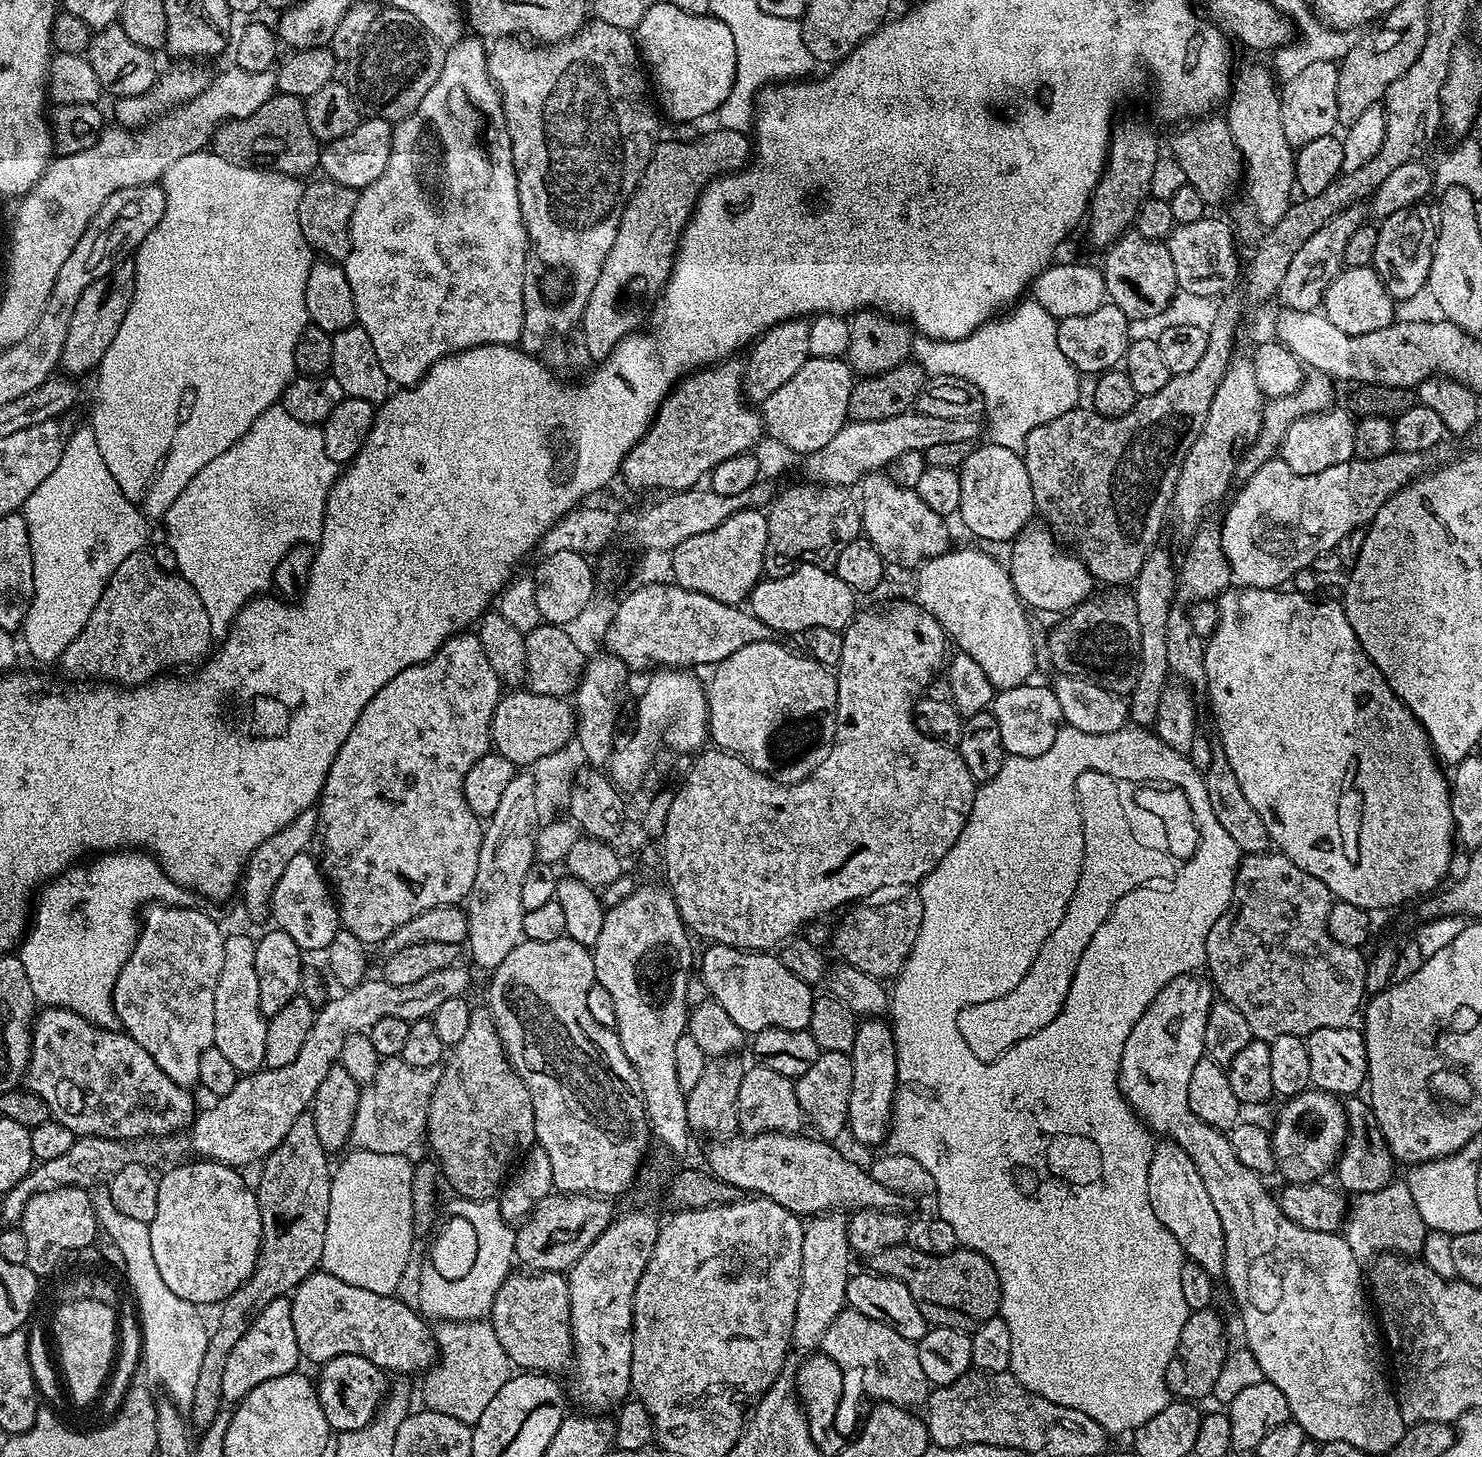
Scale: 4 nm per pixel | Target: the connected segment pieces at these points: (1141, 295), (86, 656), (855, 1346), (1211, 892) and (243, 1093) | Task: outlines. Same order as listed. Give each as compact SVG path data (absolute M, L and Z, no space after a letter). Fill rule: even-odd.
M1129 230L1103 253L1102 271L1107 299L1124 311L1129 321L1148 320L1160 316L1178 296L1174 262L1170 258L1167 243L1146 238L1142 233Z
M141 550L130 554L130 558L114 570L102 590L102 598L98 598L98 606L94 606L94 614L90 614L90 622L86 622L86 626L82 626L82 634L66 646L58 664L64 667L68 676L99 678L116 686L135 686L147 684L157 676L169 670L180 670L176 668L184 668L187 664L199 665L209 655L212 643L210 614L206 614L206 606L202 606L202 598L194 594L194 586L179 574L163 572L152 555Z
M845 1307L838 1318L834 1318L830 1330L826 1330L820 1348L838 1367L849 1373L860 1372L860 1384L872 1402L896 1404L909 1410L919 1409L919 1404L920 1407L927 1405L930 1385L918 1363L916 1344L902 1338L902 1334L886 1326L886 1322L874 1322L874 1318L866 1318L866 1314Z
M1125 726L1125 727L1123 727L1123 728L1120 728L1120 729L1119 729L1119 730L1117 730L1117 732L1116 732L1116 733L1108 733L1108 734L1098 734L1098 735L1097 735L1097 736L1091 736L1091 735L1090 735L1090 734L1086 734L1086 733L1080 733L1080 732L1076 732L1076 733L1075 733L1075 735L1073 735L1073 733L1072 733L1072 732L1071 732L1071 731L1068 731L1068 730L1062 730L1062 731L1060 731L1060 733L1059 733L1059 734L1058 734L1058 738L1057 738L1057 739L1056 739L1056 741L1055 741L1055 742L1054 742L1054 746L1052 746L1052 747L1051 747L1051 748L1050 748L1050 750L1046 750L1046 754L1038 754L1038 755L1037 755L1037 756L1035 756L1035 757L1034 757L1034 758L1022 758L1022 757L1021 757L1021 756L1008 756L1008 757L1007 757L1007 759L1005 759L1005 762L1004 762L1004 765L1003 765L1003 766L1002 766L1002 770L998 770L998 774L994 774L994 778L990 778L990 779L989 779L989 780L986 780L986 781L983 781L983 783L981 783L981 784L980 784L980 785L979 785L979 787L977 787L977 790L976 790L976 797L975 797L975 798L974 798L974 806L973 806L973 807L972 807L972 809L971 809L971 810L970 810L970 814L969 814L969 815L968 815L968 821L967 821L967 822L966 822L966 826L962 826L962 834L958 834L958 842L954 842L954 846L950 846L950 850L946 850L946 854L945 854L945 855L944 855L944 856L943 856L943 857L942 857L942 858L941 858L941 859L940 859L940 861L939 861L939 862L938 862L938 866L934 866L934 870L930 870L930 874L926 874L926 875L925 875L925 876L924 876L924 879L923 879L923 880L921 880L921 881L920 881L920 883L919 883L919 885L918 885L918 887L919 887L919 889L920 889L920 897L921 897L921 898L922 898L922 926L921 926L921 927L920 927L920 933L919 933L919 934L918 934L918 938L917 938L917 939L916 939L916 941L915 941L915 942L914 942L914 946L913 946L913 947L912 947L912 949L911 949L911 950L910 950L910 954L909 954L909 955L908 955L908 957L907 957L907 958L906 958L906 962L905 962L905 963L904 963L904 965L903 965L903 966L902 966L902 970L901 970L901 971L900 971L900 973L899 973L899 974L897 974L897 975L896 975L896 977L895 977L895 978L894 978L894 983L893 983L893 984L896 984L896 985L894 985L894 986L893 986L893 985L891 985L891 988L890 988L890 1014L920 1014L920 1016L922 1016L922 1024L924 1024L924 1028L928 1028L928 1026L930 1026L930 1028L932 1028L932 1026L938 1026L938 1030L940 1030L940 1032L942 1032L942 1030L944 1030L944 1032L946 1032L946 1038L948 1038L948 1042L950 1042L950 1046L952 1046L952 1052L956 1052L956 1036L957 1036L957 1035L958 1035L958 1034L962 1034L962 1042L966 1042L966 1046L970 1046L970 1054L969 1054L969 1056L956 1056L956 1060L952 1060L952 1056L948 1056L948 1060L944 1060L944 1068L940 1068L940 1088L932 1088L932 1084L928 1084L928 1068L924 1068L924 1072L920 1072L920 1080L916 1080L916 1088L912 1088L912 1080L908 1080L908 1112L904 1112L904 1100L896 1100L896 1102L895 1102L895 1105L894 1105L894 1107L893 1107L893 1109L892 1109L892 1122L891 1122L891 1125L890 1125L890 1128L891 1128L891 1131L889 1131L889 1133L888 1133L888 1138L887 1138L887 1141L886 1141L886 1148L887 1148L887 1151L888 1151L888 1152L897 1152L897 1153L898 1153L898 1154L908 1154L908 1156L909 1156L909 1157L910 1157L910 1158L918 1158L918 1162L922 1162L922 1166L926 1166L926 1170L930 1170L930 1174L931 1174L931 1175L932 1175L932 1177L933 1177L933 1178L934 1178L934 1182L935 1182L935 1183L936 1183L936 1191L935 1191L935 1195L936 1195L936 1196L937 1196L937 1197L939 1197L939 1196L940 1196L940 1208L938 1208L938 1214L939 1214L939 1215L940 1215L940 1217L942 1217L942 1218L943 1218L943 1220L945 1220L945 1221L946 1221L946 1222L950 1222L950 1226L954 1226L954 1234L955 1234L955 1235L956 1235L956 1238L957 1238L957 1241L959 1241L959 1243L960 1243L960 1244L961 1244L961 1245L963 1245L963 1247L966 1247L966 1248L969 1248L969 1249L970 1249L970 1250L974 1250L974 1251L975 1251L975 1252L977 1252L977 1253L978 1253L978 1254L982 1254L982 1255L983 1255L983 1256L985 1256L985 1258L987 1258L987 1259L988 1259L988 1261L989 1261L989 1262L991 1262L991 1263L992 1263L992 1265L993 1265L993 1266L994 1266L994 1270L998 1270L998 1278L999 1278L999 1279L1000 1279L1000 1310L999 1310L999 1313L998 1313L998 1314L999 1314L999 1315L1000 1315L1000 1316L1001 1316L1001 1317L1002 1317L1002 1318L1003 1318L1003 1320L1004 1320L1004 1321L1005 1321L1005 1322L1006 1322L1006 1326L1010 1326L1010 1371L1011 1371L1011 1373L1012 1373L1012 1375L1014 1375L1014 1376L1016 1376L1016 1377L1017 1377L1017 1378L1018 1378L1018 1382L1022 1382L1022 1386L1026 1386L1026 1390L1030 1390L1030 1391L1031 1391L1031 1392L1033 1392L1033 1393L1034 1393L1034 1394L1038 1394L1038 1395L1039 1395L1039 1396L1041 1396L1041 1397L1042 1397L1042 1398L1046 1398L1046 1399L1047 1399L1047 1400L1049 1400L1049 1401L1050 1401L1050 1402L1054 1402L1054 1403L1055 1403L1055 1404L1057 1404L1057 1405L1058 1405L1058 1406L1066 1406L1066 1407L1067 1407L1067 1408L1069 1408L1069 1409L1070 1409L1070 1410L1082 1410L1082 1414L1086 1414L1086 1418L1094 1418L1094 1422L1098 1422L1098 1426L1102 1426L1102 1427L1103 1427L1103 1428L1104 1428L1104 1430L1105 1430L1105 1432L1107 1432L1107 1433L1109 1433L1109 1434L1115 1434L1115 1432L1125 1432L1125 1434L1128 1434L1128 1433L1131 1433L1131 1432L1132 1432L1132 1431L1133 1431L1133 1430L1134 1430L1134 1429L1136 1429L1136 1428L1137 1428L1137 1427L1138 1427L1138 1426L1142 1426L1142 1422L1150 1422L1150 1418L1154 1418L1154 1414L1158 1414L1158 1410L1162 1410L1162 1409L1163 1409L1163 1408L1164 1408L1164 1407L1165 1407L1165 1406L1166 1406L1166 1405L1167 1405L1167 1404L1168 1404L1168 1403L1169 1403L1169 1402L1170 1402L1170 1393L1169 1393L1169 1391L1168 1391L1168 1384L1167 1384L1167 1382L1166 1382L1166 1381L1165 1381L1165 1380L1164 1380L1164 1379L1165 1379L1165 1378L1166 1378L1166 1366L1170 1366L1170 1358L1174 1358L1174 1357L1175 1357L1175 1356L1176 1356L1176 1347L1177 1347L1177 1346L1178 1346L1178 1338L1179 1338L1179 1337L1180 1337L1180 1335L1181 1335L1181 1334L1182 1334L1182 1326L1186 1326L1186 1318L1187 1318L1187 1317L1188 1317L1188 1313L1189 1313L1189 1308L1188 1308L1188 1306L1187 1306L1187 1304L1186 1304L1186 1301L1185 1301L1185 1299L1184 1299L1184 1298L1182 1298L1182 1289L1181 1289L1181 1275L1182 1275L1182 1268L1183 1268L1183 1266L1184 1266L1184 1264L1185 1264L1185 1263L1186 1263L1186 1257L1185 1257L1185 1254L1184 1254L1184 1252L1183 1252L1183 1250L1181 1250L1181 1249L1180 1249L1180 1247L1179 1247L1179 1246L1178 1246L1178 1238L1174 1238L1174 1234L1170 1234L1170 1230L1166 1230L1166 1226L1162 1226L1162 1222L1158 1222L1158 1214L1154 1214L1154 1206L1150 1206L1150 1194L1149 1194L1149 1193L1148 1193L1148 1175L1149 1175L1149 1174L1150 1174L1150 1158L1151 1158L1151 1157L1152 1157L1152 1149L1153 1149L1153 1147L1154 1147L1154 1136L1153 1136L1153 1133L1152 1133L1152 1132L1151 1132L1151 1131L1150 1131L1150 1129L1149 1129L1149 1127L1148 1127L1148 1125L1147 1125L1147 1124L1145 1124L1145 1123L1144 1123L1144 1121L1143 1121L1143 1120L1141 1120L1141 1119L1140 1119L1140 1117L1139 1117L1139 1116L1137 1116L1137 1114L1136 1114L1136 1111L1135 1111L1135 1110L1133 1110L1133 1108L1132 1108L1132 1106L1131 1106L1131 1104L1129 1104L1129 1102L1128 1102L1128 1099L1127 1099L1127 1098L1125 1098L1125 1096L1123 1096L1123 1094L1122 1094L1122 1093L1120 1093L1120 1081L1119 1081L1119 1079L1118 1079L1118 1077L1119 1077L1119 1075L1120 1075L1120 1059L1121 1059L1121 1058L1122 1058L1122 1046L1126 1046L1126 1038L1130 1038L1130 1030L1134 1030L1134 1026L1135 1026L1135 1025L1136 1025L1136 1023L1137 1023L1137 1022L1138 1022L1138 1018L1142 1018L1142 1014L1143 1014L1143 1013L1144 1013L1144 1011L1146 1011L1146 1009L1148 1009L1148 1007L1149 1007L1149 1006L1150 1006L1150 1002L1154 1002L1154 998L1155 998L1155 997L1156 997L1156 995L1157 995L1157 994L1159 994L1159 992L1160 992L1160 991L1161 991L1161 990L1162 990L1162 989L1164 989L1164 988L1165 988L1165 986L1167 986L1167 985L1168 985L1168 984L1172 984L1172 983L1173 983L1173 982L1174 982L1174 978L1178 978L1178 977L1179 977L1179 976L1186 976L1186 975L1189 975L1189 974L1192 974L1192 973L1195 973L1195 972L1196 972L1196 971L1197 971L1197 970L1200 970L1200 969L1203 969L1203 968L1204 968L1204 967L1205 967L1205 964L1206 964L1206 938L1207 938L1207 937L1208 937L1208 935L1209 935L1209 934L1210 934L1210 926L1214 926L1214 922L1218 922L1218 918L1222 918L1222 914L1223 914L1223 913L1224 913L1224 912L1225 912L1225 911L1226 911L1226 909L1228 909L1228 907L1229 907L1229 906L1230 906L1230 902L1231 902L1231 901L1232 901L1232 895L1233 895L1233 894L1234 894L1234 882L1235 882L1235 881L1236 881L1236 871L1237 871L1237 870L1238 870L1238 866L1239 866L1239 865L1240 865L1240 862L1241 862L1241 859L1242 859L1242 853L1241 853L1241 850L1240 850L1240 849L1239 849L1239 848L1238 848L1238 845L1237 845L1237 843L1236 843L1236 842L1234 842L1234 839L1232 839L1232 838L1230 838L1230 836L1229 836L1229 834L1226 834L1226 831L1225 831L1225 829L1224 829L1224 828L1223 828L1223 827L1222 827L1222 825L1221 825L1221 823L1219 823L1219 822L1218 822L1218 820L1217 820L1217 818L1216 818L1216 817L1215 817L1215 816L1214 816L1214 811L1213 811L1213 810L1211 810L1211 808L1210 808L1210 797L1209 797L1209 795L1208 795L1208 793L1207 793L1207 792L1206 792L1206 782L1205 782L1205 781L1204 781L1204 777L1205 777L1205 773L1202 773L1202 772L1199 772L1199 770L1197 770L1197 769L1195 769L1195 768L1194 768L1194 766L1193 766L1193 765L1192 765L1192 764L1191 764L1191 762L1190 762L1190 760L1189 760L1189 757L1188 757L1188 756L1187 756L1187 755L1185 755L1185 753L1183 753L1183 752L1179 752L1179 751L1178 751L1178 750L1174 750L1174 749L1173 749L1173 748L1171 748L1171 747L1170 747L1170 746L1166 746L1166 742L1162 742L1162 738L1158 738L1158 737L1157 737L1157 736L1156 736L1156 733L1155 733L1155 731L1152 731L1152 730L1149 730L1149 729L1148 729L1148 728L1147 728L1147 727L1144 727L1144 726ZM1108 776L1121 776L1121 778L1122 778L1122 779L1124 779L1124 780L1128 780L1128 781L1124 781L1124 782L1127 782L1127 783L1128 783L1128 784L1129 784L1129 785L1132 785L1132 786L1136 786L1136 785L1139 785L1139 784L1140 784L1140 783L1141 783L1141 782L1143 782L1143 783L1144 783L1144 784L1145 784L1145 785L1148 785L1148 786L1175 786L1175 787L1177 787L1177 788L1180 788L1180 789L1182 789L1182 790L1183 790L1183 791L1184 791L1184 793L1185 793L1185 794L1186 794L1186 795L1187 795L1187 796L1188 796L1188 801L1189 801L1189 802L1190 802L1190 806L1191 806L1191 807L1192 807L1192 813L1193 813L1193 814L1194 814L1194 818L1195 818L1195 819L1196 819L1196 826L1197 826L1197 828L1199 828L1199 830L1200 830L1200 845L1198 845L1198 846L1197 846L1197 848L1196 848L1196 849L1195 849L1195 850L1194 850L1194 854L1193 854L1193 855L1192 855L1192 856L1191 856L1191 858L1190 858L1190 859L1189 859L1189 860L1186 860L1186 861L1183 861L1183 863L1181 863L1181 864L1180 864L1180 865L1179 865L1179 868L1180 868L1180 873L1178 873L1178 874L1177 874L1177 876L1176 876L1176 868L1178 868L1178 864L1177 864L1177 861L1175 861L1175 860L1173 860L1173 859L1172 859L1172 857L1171 857L1171 856L1169 856L1169 855L1168 855L1168 853L1167 853L1167 852L1165 852L1165 851L1164 851L1164 849L1163 849L1163 848L1151 848L1151 847L1150 847L1150 846L1146 846L1146 845L1145 845L1145 844L1144 844L1144 841L1143 841L1143 840L1141 840L1141 839L1140 839L1140 837L1139 837L1139 836L1137 836L1137 835L1136 835L1136 833L1135 833L1135 831L1134 831L1134 829L1133 829L1133 826L1132 826L1132 822L1131 822L1131 821L1129 821L1129 822L1127 822L1127 823L1126 823L1126 824L1124 824L1124 819L1125 819L1125 818L1127 818L1127 817L1128 817L1128 816L1129 816L1129 815L1128 815L1128 812L1127 812L1127 811L1126 811L1126 810L1123 810L1123 811L1122 811L1122 812L1120 812L1120 809L1122 809L1122 802L1121 802L1121 801L1120 801L1120 794L1121 794L1121 791L1122 791L1122 788L1121 788L1121 785L1119 785L1119 786L1118 786L1118 785L1116 785L1116 784L1115 784L1115 782L1114 782L1114 781L1112 781L1112 780L1111 780L1111 778L1110 778L1110 777L1108 777ZM1083 840L1084 840L1084 865L1082 865L1082 866L1081 866L1081 868L1080 868L1080 877L1078 877L1078 878L1077 878L1077 880L1076 880L1076 889L1074 889L1074 890L1073 890L1073 892L1072 892L1072 897L1070 897L1070 898L1069 898L1069 900L1068 900L1068 880L1072 880L1072 879L1074 879L1074 878L1075 878L1075 876L1076 876L1076 844L1080 844L1080 843L1082 843L1082 842L1083 842ZM1175 876L1176 876L1176 881L1174 881L1174 882L1173 882L1173 884L1172 884L1172 888L1168 888L1168 889L1166 889L1166 890L1165 890L1165 892L1159 892L1159 890L1158 890L1158 889L1156 889L1156 888L1140 888L1140 887L1142 887L1142 886L1143 886L1143 884L1148 884L1148 883L1150 883L1150 882L1151 882L1151 880L1172 880L1172 879L1174 879L1174 878L1175 878ZM1052 916L1064 916L1064 917L1062 917L1062 918L1061 918L1061 920L1060 920L1060 921L1058 921L1058 922L1057 922L1057 924L1056 924L1056 929L1054 929L1054 930L1053 930L1053 932L1052 932L1052 933L1050 933L1050 934L1049 934L1049 936L1048 936L1048 931L1050 931L1050 930L1051 930L1051 928L1052 928ZM1000 936L1012 936L1012 940L1013 940L1013 942L1014 942L1014 943L1016 943L1016 944L1024 944L1024 943L1028 943L1028 944L1044 944L1044 945L1042 945L1042 946L1041 946L1041 948L1040 948L1040 949L1038 949L1038 950L1037 950L1037 952L1036 952L1036 957L1034 957L1034 958L1033 958L1033 960L1032 960L1032 965L1030 965L1030 966L1029 966L1029 968L1028 968L1028 969L1026 969L1026 970L1025 970L1025 972L1024 972L1024 977L1022 977L1022 978L1021 978L1021 980L1020 980L1020 981L1018 981L1018 982L1017 982L1017 984L1016 984L1016 985L1014 985L1014 986L1013 986L1013 988L1012 988L1012 989L1010 989L1010 990L1009 990L1009 992L1004 992L1004 993L1002 993L1002 994L1001 994L1001 996L996 996L996 995L993 995L993 996L992 996L992 997L991 997L991 998L990 998L990 999L988 999L988 1000L987 1000L987 1001L986 1001L986 1002L976 1002L976 993L975 993L975 991L974 991L974 983L973 983L973 984L972 984L972 980L971 980L971 976L1000 976L1000 975L1002 975L1002 974L1003 974L1003 972L1004 972L1004 968L1003 968L1003 964L1004 964L1004 948L1003 948L1003 946L1002 946L1002 945L1000 945Z
M457 962L442 970L434 970L426 974L426 978L418 978L418 982L410 982L406 986L394 986L383 978L376 978L376 980L365 978L360 984L343 989L339 993L341 996L336 996L333 1000L331 997L317 1011L314 1026L310 1026L310 1034L306 1034L306 1042L302 1042L302 1050L298 1050L298 1058L294 1058L290 1066L277 1068L265 1066L257 1071L241 1075L236 1081L234 1090L230 1090L230 1094L212 1102L216 1104L210 1105L205 1112L204 1109L197 1111L195 1120L186 1132L189 1146L197 1152L195 1155L205 1160L213 1160L216 1164L226 1164L237 1170L243 1169L243 1164L252 1164L255 1160L256 1163L263 1161L264 1157L269 1156L276 1149L278 1142L286 1138L290 1126L294 1126L296 1119L309 1111L318 1085L322 1082L322 1078L326 1078L326 1070L332 1068L333 1062L339 1061L342 1042L346 1042L348 1036L367 1034L370 1026L374 1026L374 1022L378 1022L381 1018L402 1018L409 1022L429 1019L434 1014L434 1010L442 1006L442 1002L467 993L472 976L462 964Z

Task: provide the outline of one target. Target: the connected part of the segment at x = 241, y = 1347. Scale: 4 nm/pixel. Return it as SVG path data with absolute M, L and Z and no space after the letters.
M279 1296L256 1321L238 1338L238 1346L230 1350L230 1358L226 1358L226 1371L222 1373L222 1394L225 1401L238 1402L254 1386L262 1386L262 1382L270 1382L270 1378L282 1378L282 1374L290 1374L301 1367L302 1357L298 1350L298 1338L294 1338L294 1318L292 1302L288 1296Z

